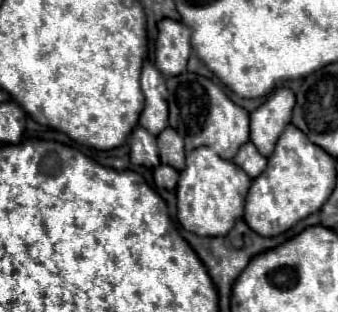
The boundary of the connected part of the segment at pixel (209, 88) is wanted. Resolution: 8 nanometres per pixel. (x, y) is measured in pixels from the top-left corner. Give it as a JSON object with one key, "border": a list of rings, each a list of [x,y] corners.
{"border":[[[183,73],[167,79],[169,91],[169,125],[185,139],[187,151],[207,145],[221,159],[233,159],[241,145],[249,141],[249,113],[235,105],[225,91],[211,79],[195,73]]]}

